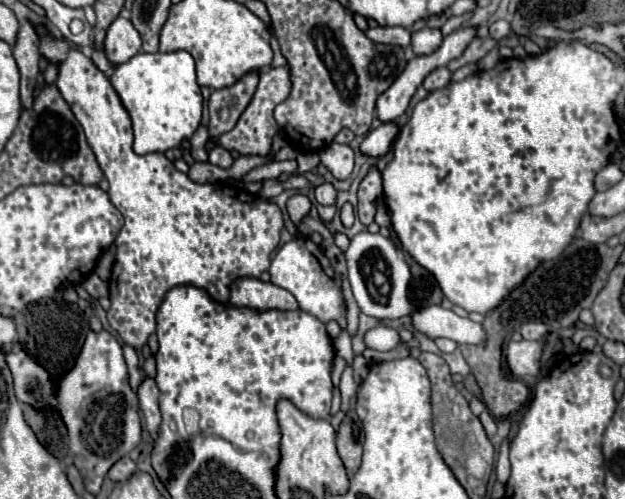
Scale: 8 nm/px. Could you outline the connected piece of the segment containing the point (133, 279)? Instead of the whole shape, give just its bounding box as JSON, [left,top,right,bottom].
[37,26,283,350]

